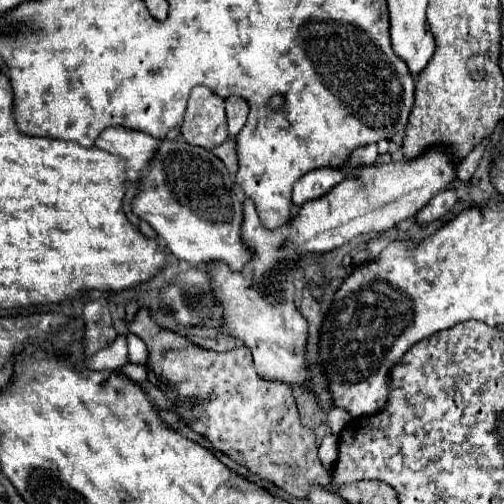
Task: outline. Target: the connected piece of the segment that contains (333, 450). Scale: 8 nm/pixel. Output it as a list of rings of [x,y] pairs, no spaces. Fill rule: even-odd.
[[[326,435],[318,447],[320,453],[320,461],[326,469],[332,469],[332,465],[336,463],[336,455],[338,455],[338,437],[336,435]]]

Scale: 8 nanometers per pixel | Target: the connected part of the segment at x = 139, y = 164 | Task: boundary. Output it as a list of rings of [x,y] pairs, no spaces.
[[[110,127],[104,129],[102,135],[96,139],[96,147],[122,157],[126,161],[126,169],[138,173],[152,159],[158,141],[140,131],[132,131],[126,127]]]

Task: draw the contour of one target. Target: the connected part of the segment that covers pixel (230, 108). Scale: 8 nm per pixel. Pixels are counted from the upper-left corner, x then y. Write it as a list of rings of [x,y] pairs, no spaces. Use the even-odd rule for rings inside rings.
[[[228,97],[228,99],[226,99],[228,133],[230,133],[232,139],[234,139],[234,137],[240,133],[240,129],[246,125],[248,113],[250,113],[250,107],[248,107],[246,99],[242,99],[242,97]]]

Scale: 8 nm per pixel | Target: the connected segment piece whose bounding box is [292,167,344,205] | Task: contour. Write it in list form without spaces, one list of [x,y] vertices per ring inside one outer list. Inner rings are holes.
[[[314,169],[308,171],[296,185],[294,185],[294,193],[292,193],[292,201],[296,205],[302,205],[306,201],[318,199],[322,197],[326,191],[330,191],[334,185],[338,185],[344,179],[344,173],[338,169]]]

